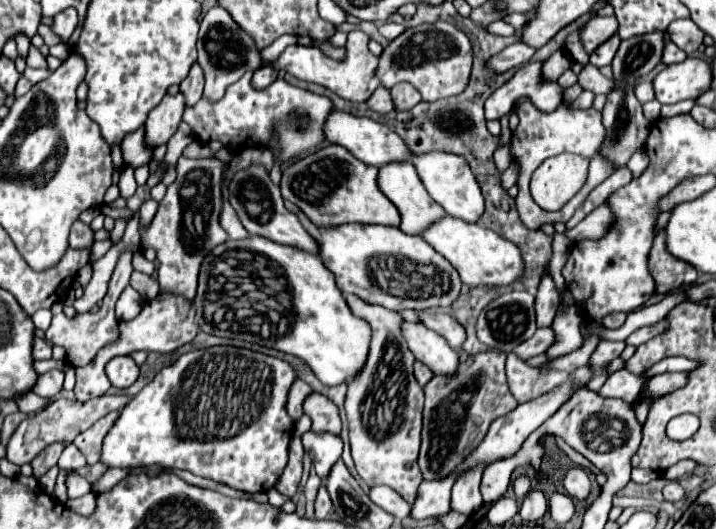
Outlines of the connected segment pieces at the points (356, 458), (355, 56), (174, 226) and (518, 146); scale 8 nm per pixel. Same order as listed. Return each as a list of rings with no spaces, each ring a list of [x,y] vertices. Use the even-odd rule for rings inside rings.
[[[345,296],[351,312],[363,318],[371,326],[369,358],[361,368],[361,374],[349,382],[345,412],[349,420],[351,456],[357,474],[369,484],[385,484],[393,488],[409,504],[415,502],[417,488],[423,482],[417,466],[419,444],[421,444],[421,410],[423,410],[423,388],[413,376],[413,354],[401,336],[401,316],[393,310],[367,304],[359,296]]]
[[[361,30],[349,32],[347,44],[345,44],[345,48],[347,48],[345,62],[337,62],[337,60],[327,58],[317,46],[313,46],[313,48],[305,48],[305,46],[299,46],[299,44],[287,46],[285,52],[279,56],[279,60],[273,64],[273,68],[285,70],[285,72],[289,72],[291,76],[295,76],[299,80],[325,86],[325,88],[329,88],[331,92],[335,92],[337,96],[341,96],[345,100],[367,102],[369,96],[381,86],[381,82],[375,74],[379,58],[369,52],[367,44],[369,44],[369,36],[365,32],[361,32]]]
[[[179,158],[177,180],[169,186],[167,198],[159,202],[159,210],[147,230],[141,232],[145,248],[157,250],[159,260],[159,286],[173,294],[181,294],[189,300],[195,298],[199,266],[205,254],[227,240],[225,230],[219,226],[221,210],[221,168],[223,162],[215,158],[189,160]]]
[[[519,98],[519,102],[513,104],[513,110],[517,112],[519,116],[519,126],[513,130],[513,138],[511,138],[511,162],[515,162],[519,166],[519,176],[517,176],[517,186],[519,186],[519,196],[517,196],[517,212],[519,212],[519,218],[521,222],[529,228],[529,230],[539,230],[543,224],[557,224],[557,222],[567,222],[575,208],[587,198],[587,194],[599,186],[613,170],[609,164],[605,164],[603,158],[599,158],[599,146],[605,138],[605,128],[601,124],[601,112],[597,112],[595,108],[589,108],[589,110],[577,110],[573,108],[571,102],[561,102],[561,106],[557,106],[557,110],[553,110],[553,114],[541,114],[541,110],[538,110],[529,102],[529,98]],[[561,152],[571,152],[571,154],[579,154],[579,156],[585,156],[585,158],[591,158],[591,164],[589,164],[589,178],[587,182],[583,184],[583,188],[571,198],[571,202],[567,202],[561,210],[557,212],[545,212],[541,210],[535,200],[531,198],[529,194],[529,178],[531,174],[537,170],[537,166],[547,160],[549,156],[557,156]]]

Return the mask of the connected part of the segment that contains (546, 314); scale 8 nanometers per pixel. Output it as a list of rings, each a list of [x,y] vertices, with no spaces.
[[[545,270],[545,278],[541,278],[541,286],[535,296],[535,312],[537,312],[537,326],[551,326],[553,318],[559,308],[559,290],[549,274]]]

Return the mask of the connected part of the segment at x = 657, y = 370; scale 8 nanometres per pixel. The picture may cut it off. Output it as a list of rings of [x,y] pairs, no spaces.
[[[675,356],[675,358],[665,358],[661,362],[657,362],[655,366],[651,366],[647,370],[647,378],[661,374],[661,372],[691,372],[699,366],[699,360],[689,360],[683,356]]]

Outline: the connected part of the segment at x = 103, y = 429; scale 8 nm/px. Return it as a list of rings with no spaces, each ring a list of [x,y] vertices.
[[[109,412],[107,416],[99,418],[89,430],[85,430],[77,436],[77,448],[85,454],[87,464],[97,464],[101,460],[103,438],[109,432],[109,428],[115,424],[117,418],[119,418],[119,412]]]

